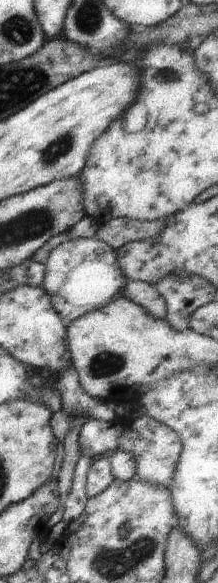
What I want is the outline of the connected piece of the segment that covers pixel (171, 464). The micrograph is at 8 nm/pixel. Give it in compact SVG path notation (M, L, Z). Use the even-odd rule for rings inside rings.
M146 415L124 425L118 449L135 456L138 479L162 485L168 489L182 450L182 443L176 431Z

